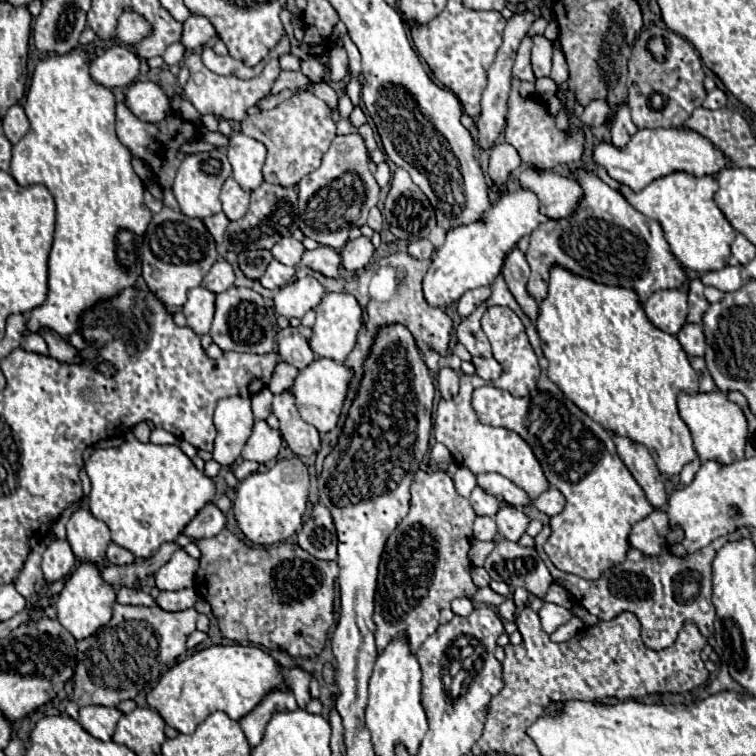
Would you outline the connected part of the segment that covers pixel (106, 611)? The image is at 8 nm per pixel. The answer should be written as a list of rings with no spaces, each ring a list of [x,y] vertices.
[[[81,562],[67,578],[63,590],[59,592],[57,598],[57,614],[59,614],[59,622],[77,638],[83,640],[87,636],[91,636],[95,630],[99,630],[103,624],[107,624],[111,620],[111,606],[115,602],[115,590],[111,588],[111,584],[107,584],[103,580],[103,576],[99,576],[101,568],[97,564],[91,562]]]

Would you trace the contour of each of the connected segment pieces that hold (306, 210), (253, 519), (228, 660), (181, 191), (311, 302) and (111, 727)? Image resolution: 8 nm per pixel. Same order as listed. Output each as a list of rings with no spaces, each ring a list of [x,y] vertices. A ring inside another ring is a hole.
[[[355,132],[355,134],[335,136],[331,148],[323,156],[321,166],[299,182],[299,216],[305,226],[305,228],[301,228],[303,234],[317,240],[319,244],[339,250],[341,246],[345,246],[351,226],[361,228],[367,222],[367,212],[379,202],[379,192],[381,192],[379,184],[375,182],[375,178],[369,170],[369,152],[367,152],[367,146],[365,146],[365,140],[361,138],[361,134]]]
[[[299,458],[277,460],[267,472],[253,472],[243,482],[239,482],[237,498],[233,502],[233,512],[239,528],[253,544],[277,544],[287,540],[303,524],[303,514],[309,502],[309,472]]]
[[[229,644],[203,648],[177,662],[159,676],[145,698],[149,708],[159,712],[167,726],[181,734],[191,734],[211,712],[221,710],[229,718],[239,720],[249,714],[269,690],[283,686],[283,672],[267,652],[255,645]]]
[[[209,150],[209,152],[195,152],[183,158],[181,166],[177,168],[177,176],[173,180],[173,194],[179,202],[179,208],[185,216],[191,218],[207,218],[217,212],[221,212],[221,200],[219,190],[225,182],[225,178],[231,176],[231,164],[227,156],[221,150]]]
[[[313,276],[299,278],[277,290],[273,302],[277,314],[285,318],[303,318],[311,308],[317,308],[325,288]]]
[[[85,706],[79,710],[79,724],[99,740],[111,740],[121,712],[105,706]]]

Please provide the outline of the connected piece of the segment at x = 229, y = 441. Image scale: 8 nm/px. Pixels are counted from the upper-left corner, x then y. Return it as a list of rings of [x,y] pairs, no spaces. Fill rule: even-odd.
[[[221,398],[215,406],[213,422],[217,428],[213,460],[223,466],[233,466],[241,454],[243,444],[251,436],[251,428],[255,422],[251,412],[251,398]]]

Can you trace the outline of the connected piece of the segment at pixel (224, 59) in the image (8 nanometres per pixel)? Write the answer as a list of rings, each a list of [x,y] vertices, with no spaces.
[[[203,48],[201,58],[203,58],[203,64],[205,64],[211,72],[223,74],[223,76],[233,74],[233,76],[243,78],[243,80],[249,80],[249,78],[259,76],[261,70],[263,70],[263,66],[265,66],[263,62],[257,64],[257,66],[245,66],[241,60],[235,60],[233,56],[219,56],[219,54],[215,54],[213,48]]]

